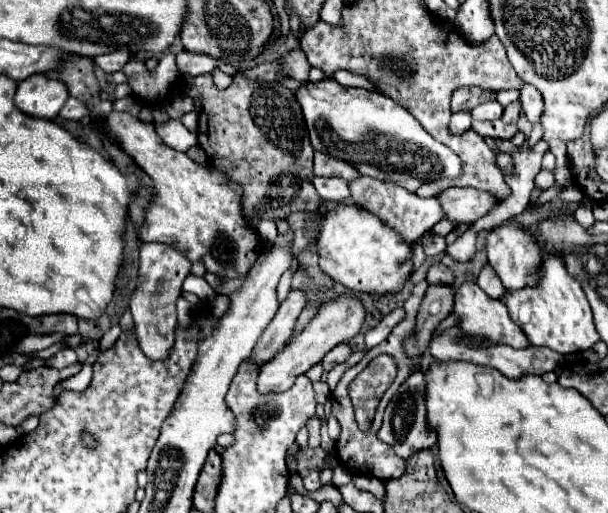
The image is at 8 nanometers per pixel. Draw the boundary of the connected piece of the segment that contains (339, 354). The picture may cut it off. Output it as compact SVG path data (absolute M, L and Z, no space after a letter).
M341 345L341 347L333 347L325 357L323 357L323 369L325 371L331 371L331 367L335 367L335 365L339 365L339 363L343 363L347 357L351 355L351 349L347 347L347 345Z

